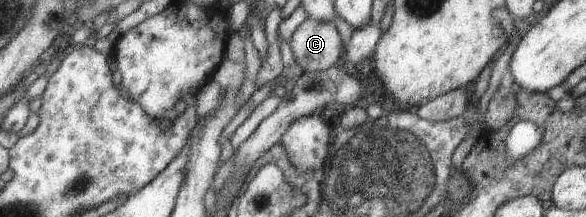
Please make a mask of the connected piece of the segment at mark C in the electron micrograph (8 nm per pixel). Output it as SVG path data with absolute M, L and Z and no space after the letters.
M307 17L292 32L289 43L295 62L306 73L327 70L339 64L342 59L341 39L332 21L320 22L320 20L312 20Z

